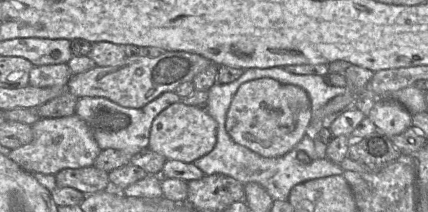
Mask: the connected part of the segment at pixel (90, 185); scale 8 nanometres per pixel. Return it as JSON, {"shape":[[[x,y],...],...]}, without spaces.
{"shape":[[[89,166],[79,169],[63,169],[56,175],[57,187],[75,188],[84,194],[94,194],[110,188],[109,172]]]}

